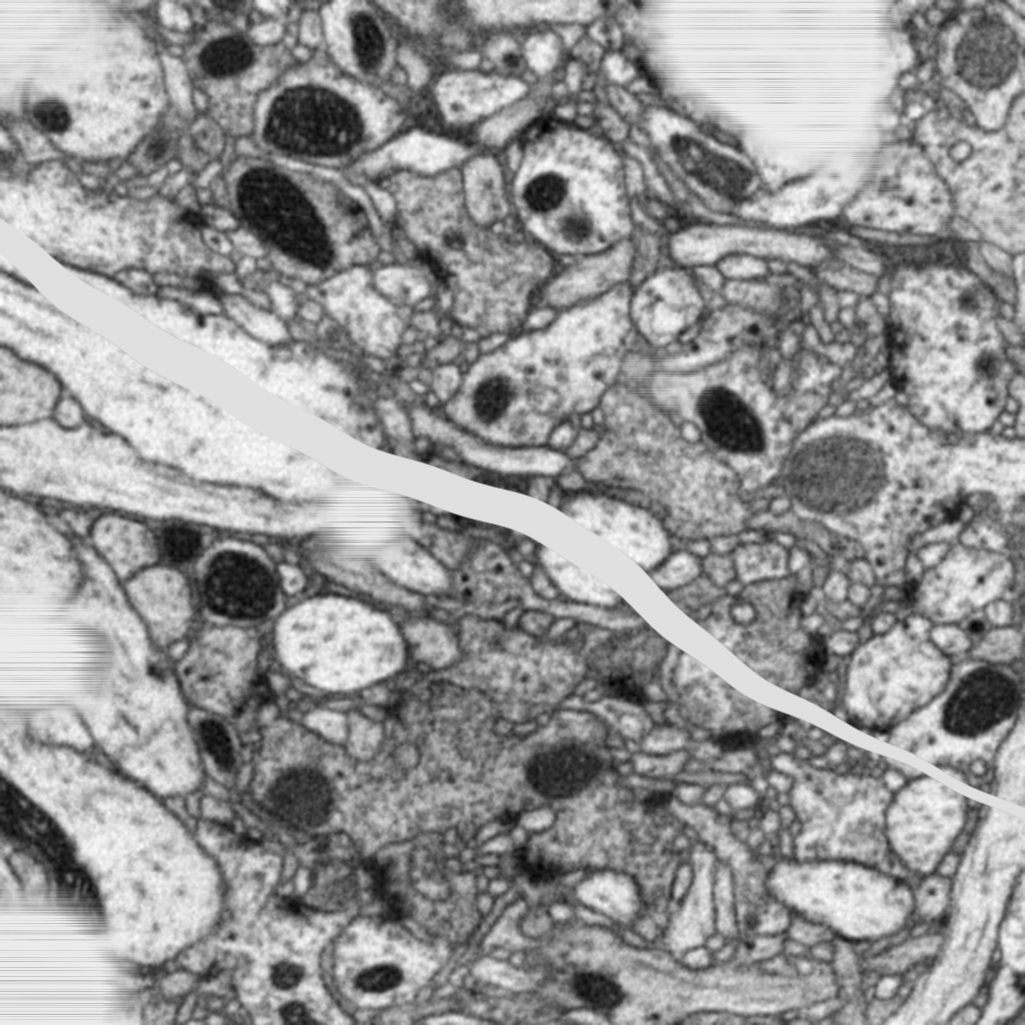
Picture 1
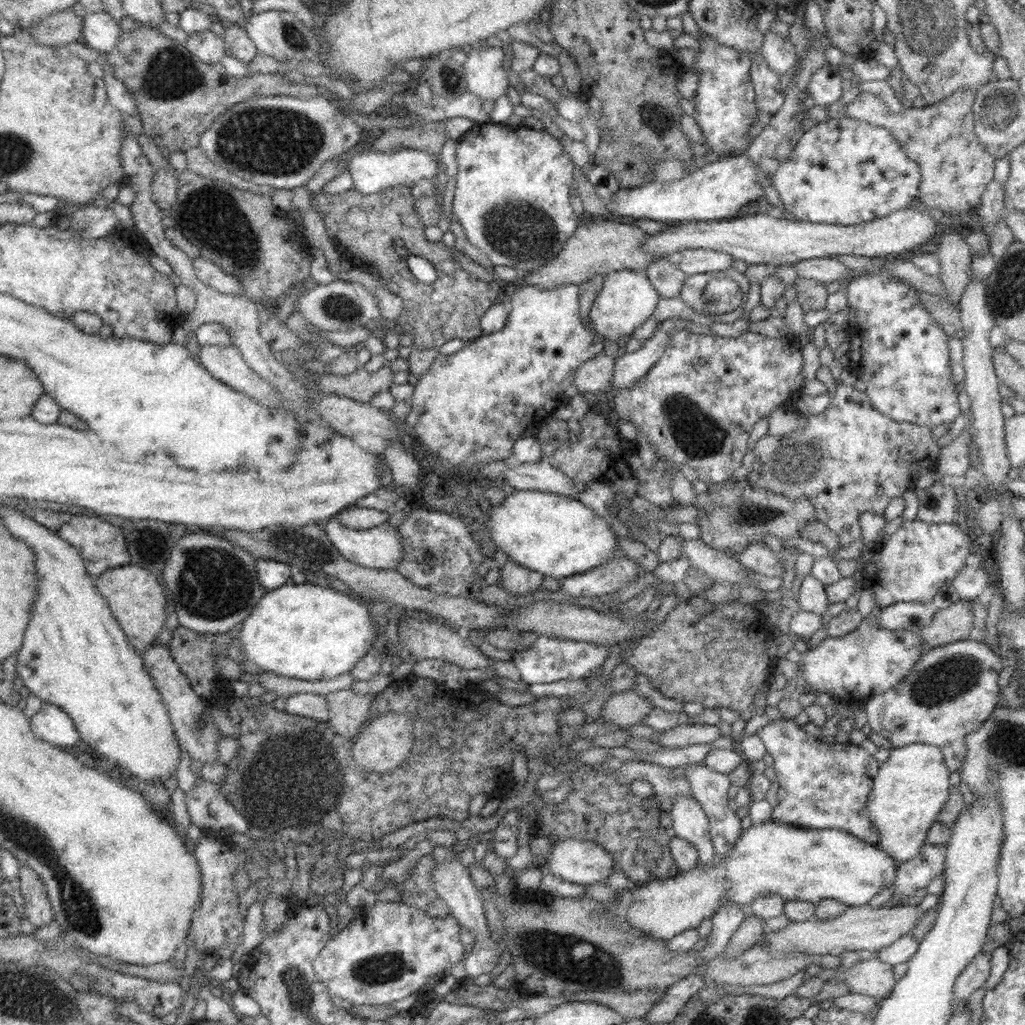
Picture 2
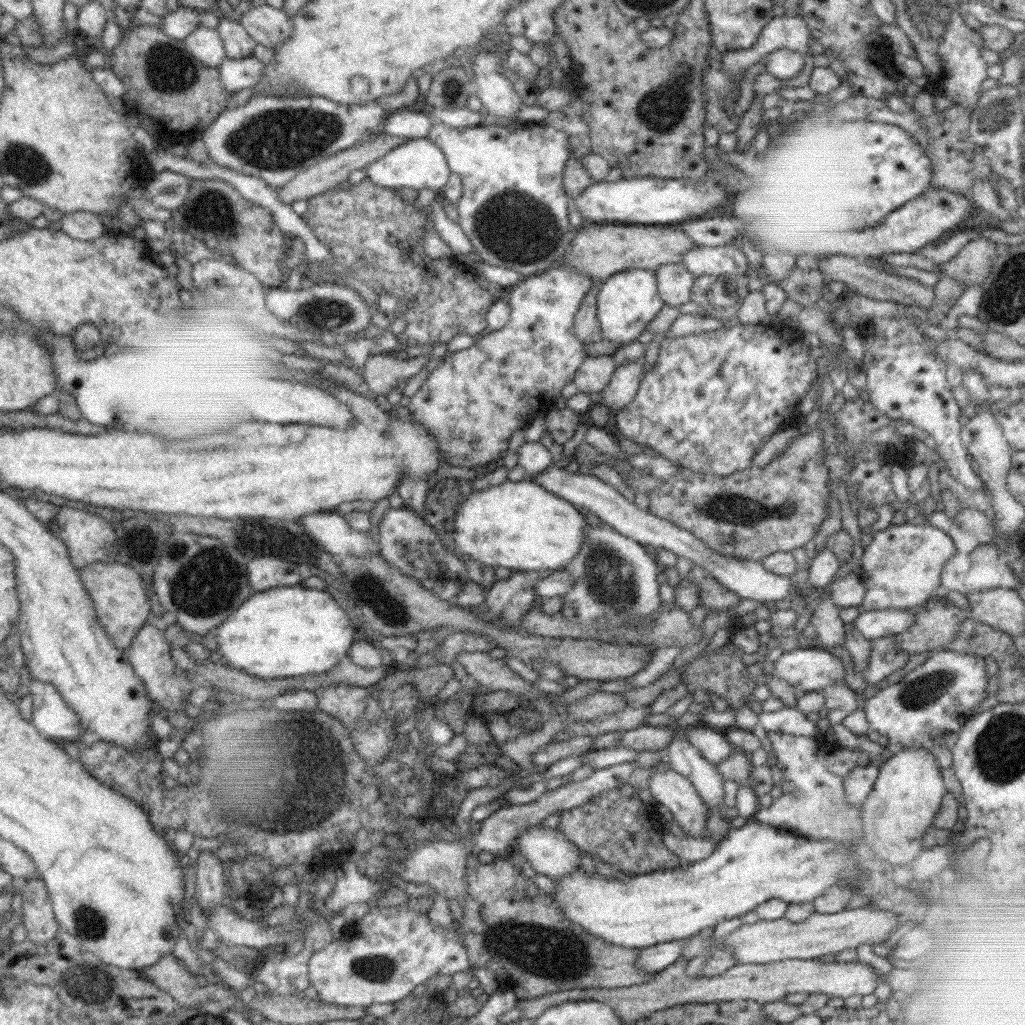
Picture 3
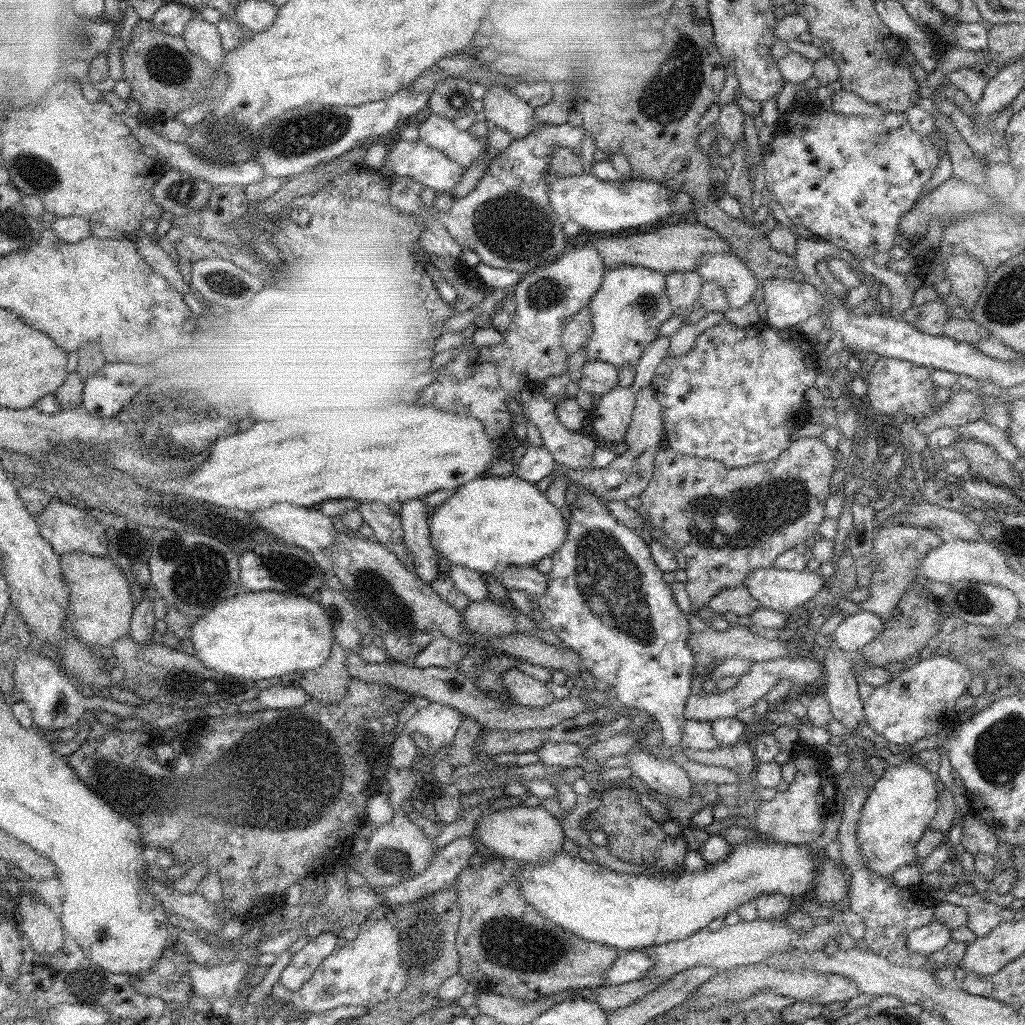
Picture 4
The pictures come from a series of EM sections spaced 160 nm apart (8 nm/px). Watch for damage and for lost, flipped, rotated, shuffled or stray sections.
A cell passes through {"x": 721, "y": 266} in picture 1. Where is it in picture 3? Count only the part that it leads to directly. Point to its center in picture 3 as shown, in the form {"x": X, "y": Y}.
{"x": 728, "y": 260}

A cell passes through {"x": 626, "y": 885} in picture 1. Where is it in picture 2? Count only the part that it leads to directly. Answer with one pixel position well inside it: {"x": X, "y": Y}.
{"x": 581, "y": 862}

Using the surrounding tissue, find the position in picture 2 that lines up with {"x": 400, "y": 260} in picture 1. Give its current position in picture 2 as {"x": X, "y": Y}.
{"x": 349, "y": 277}

